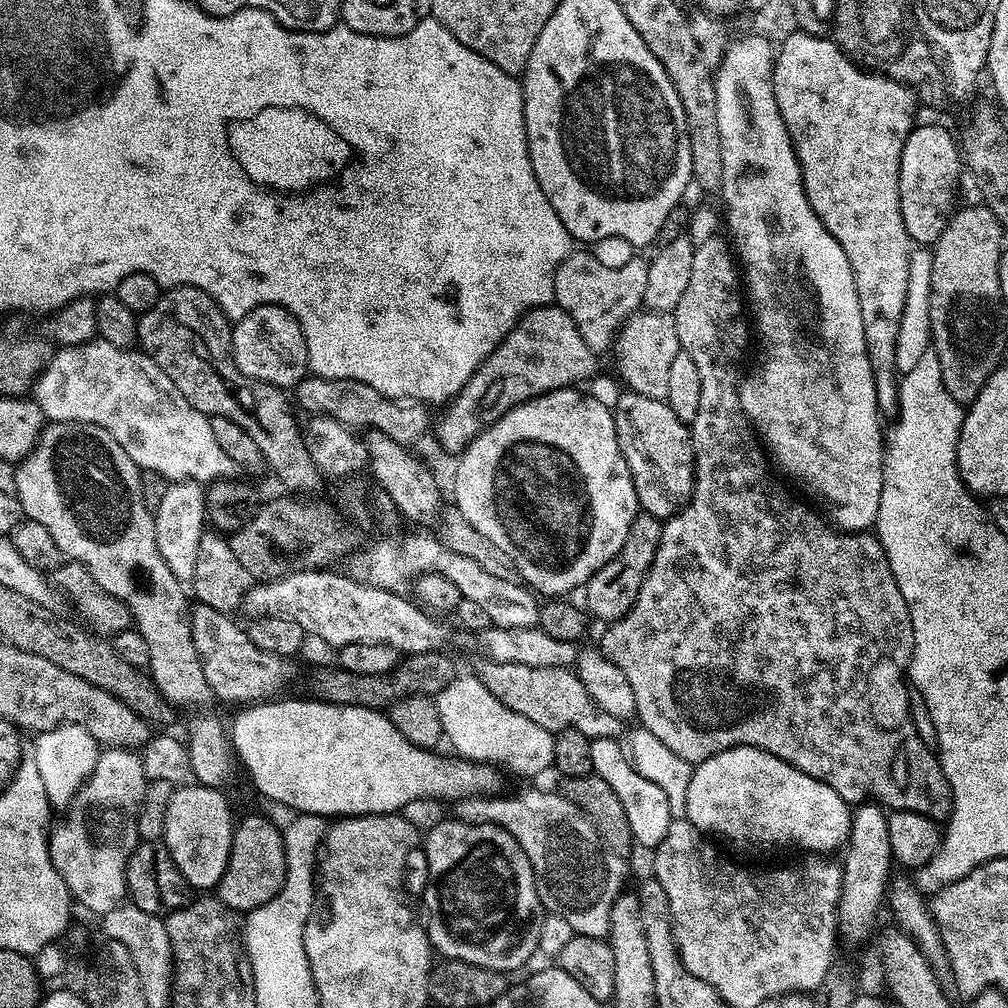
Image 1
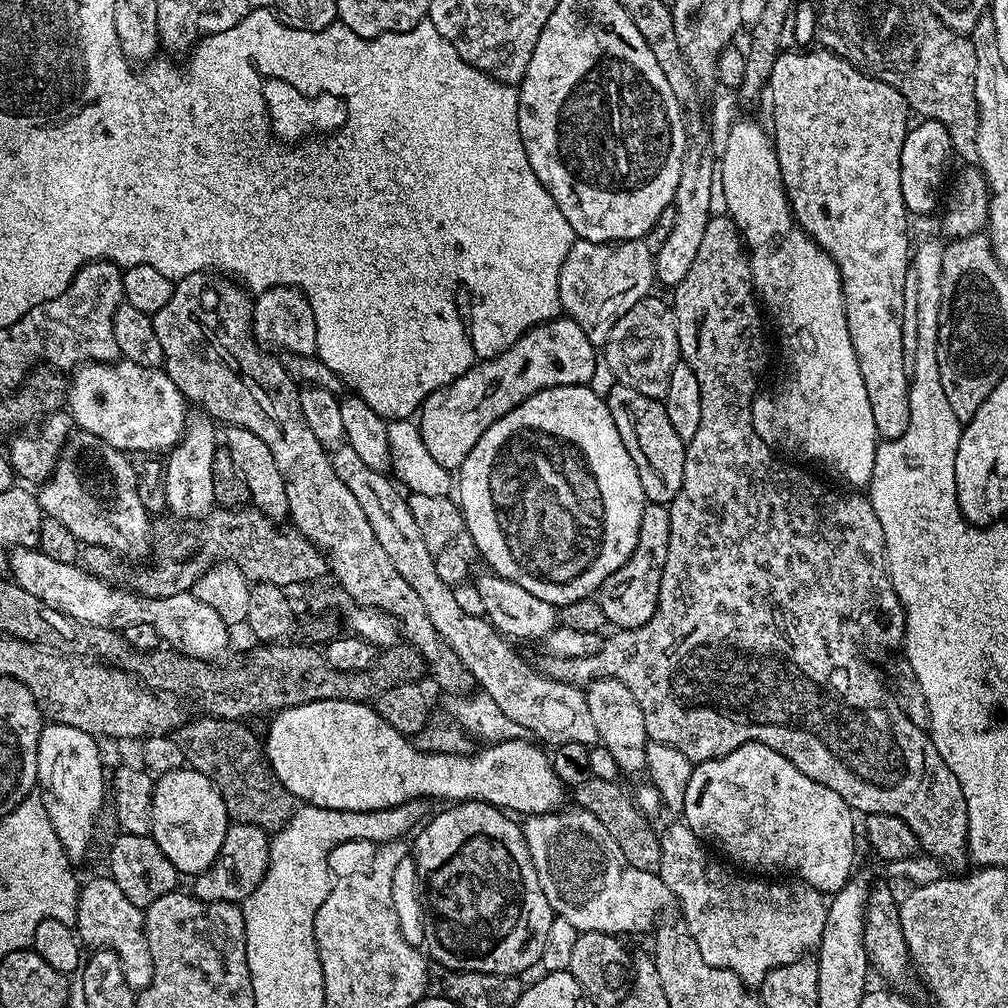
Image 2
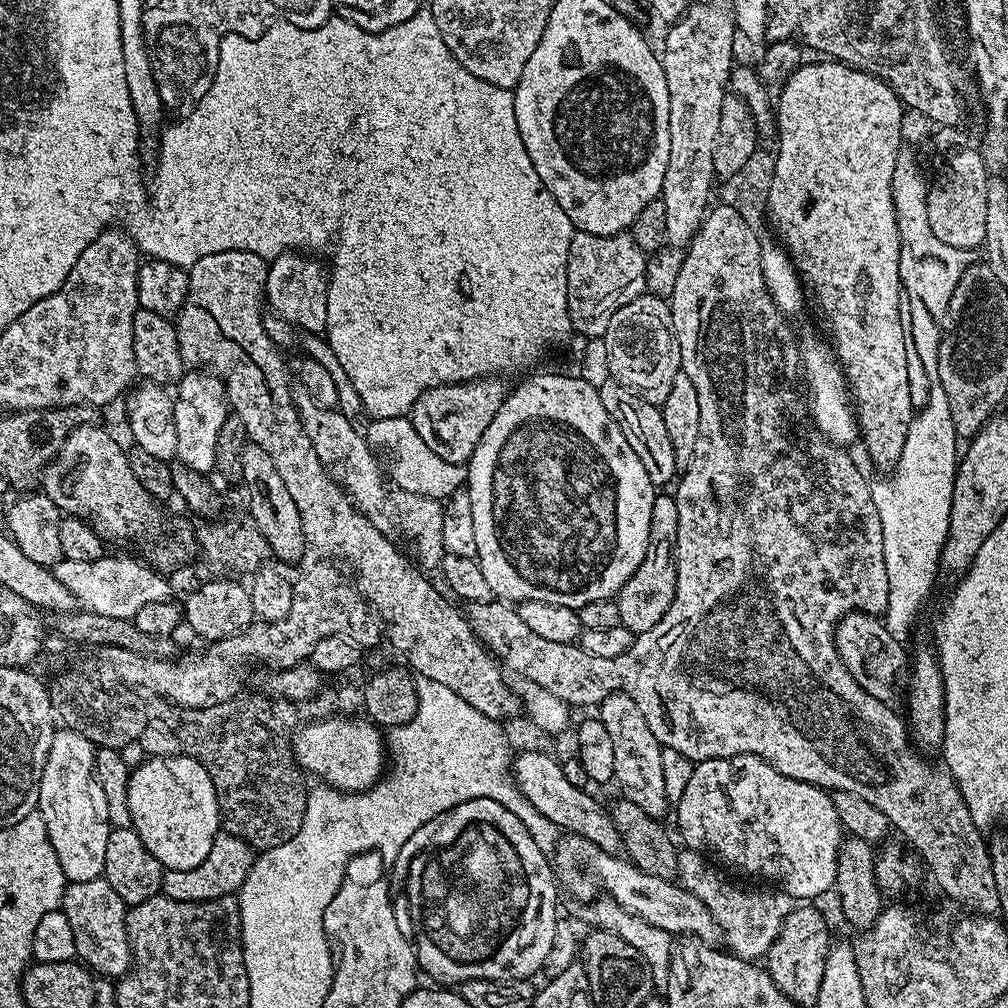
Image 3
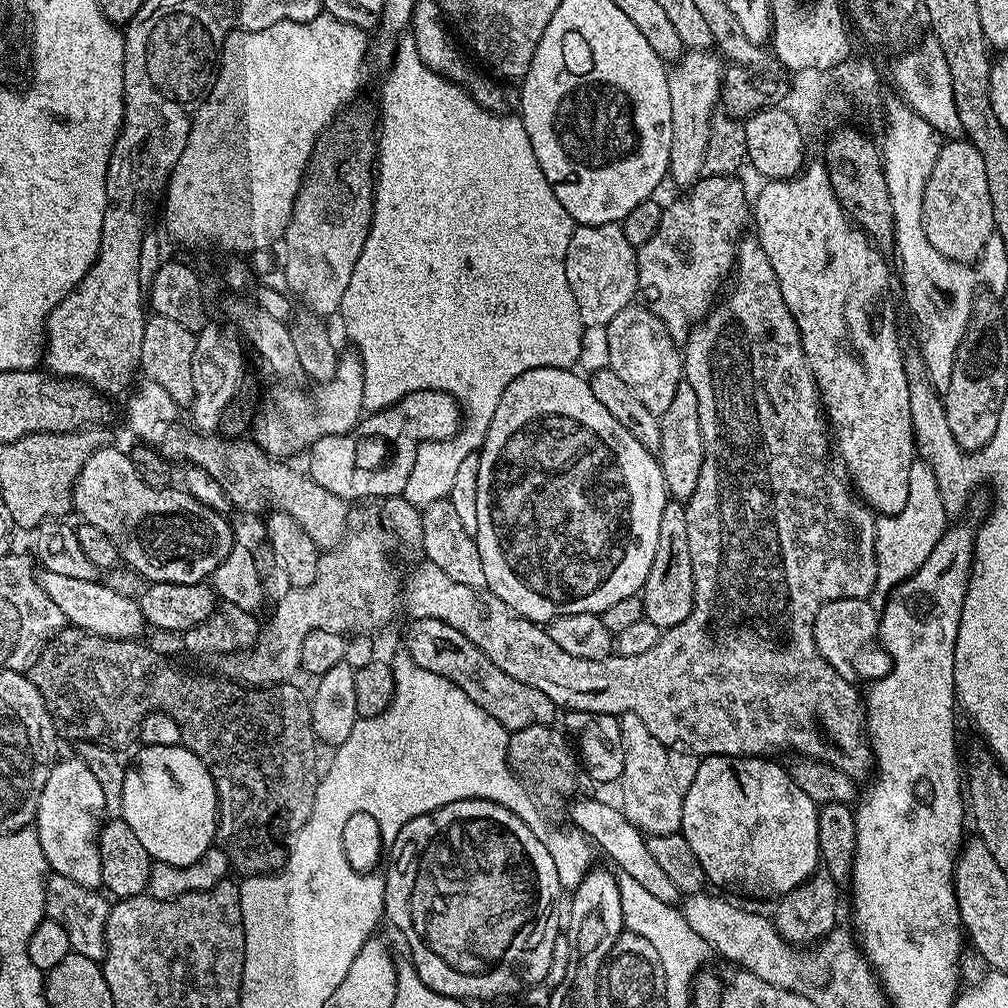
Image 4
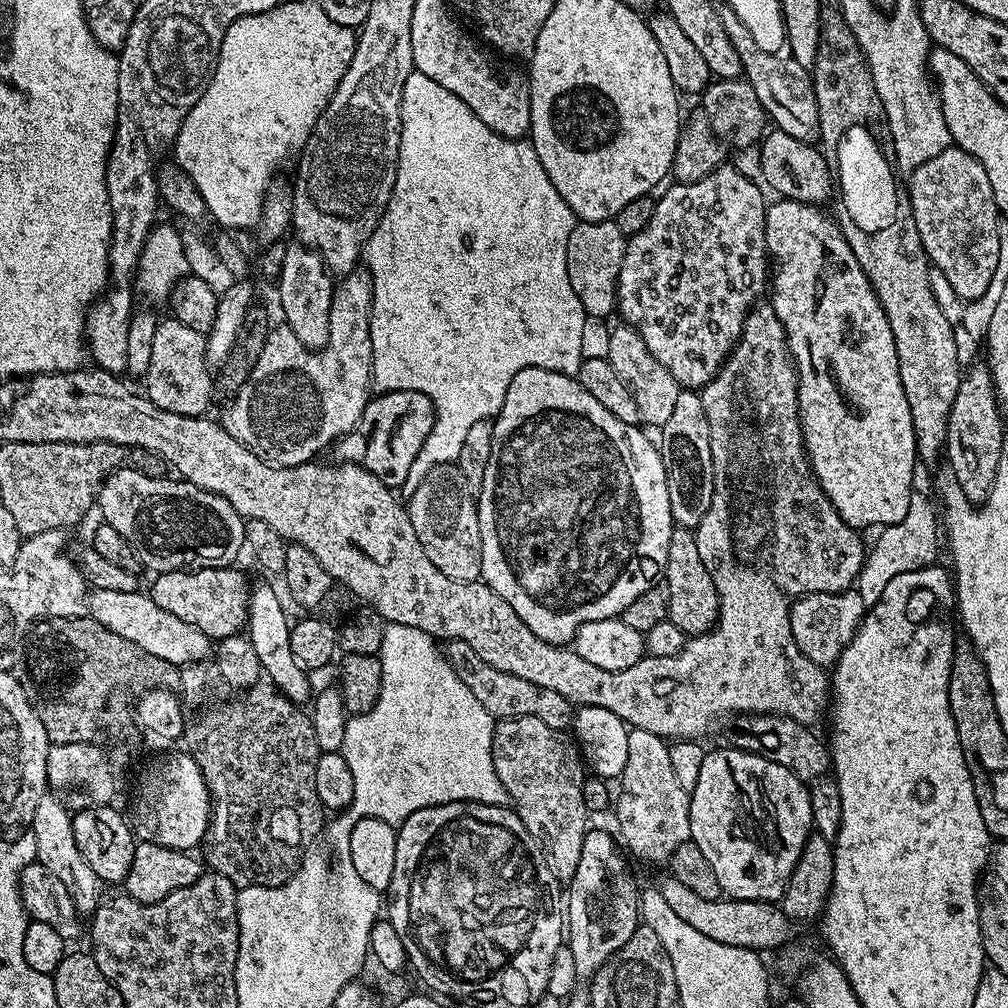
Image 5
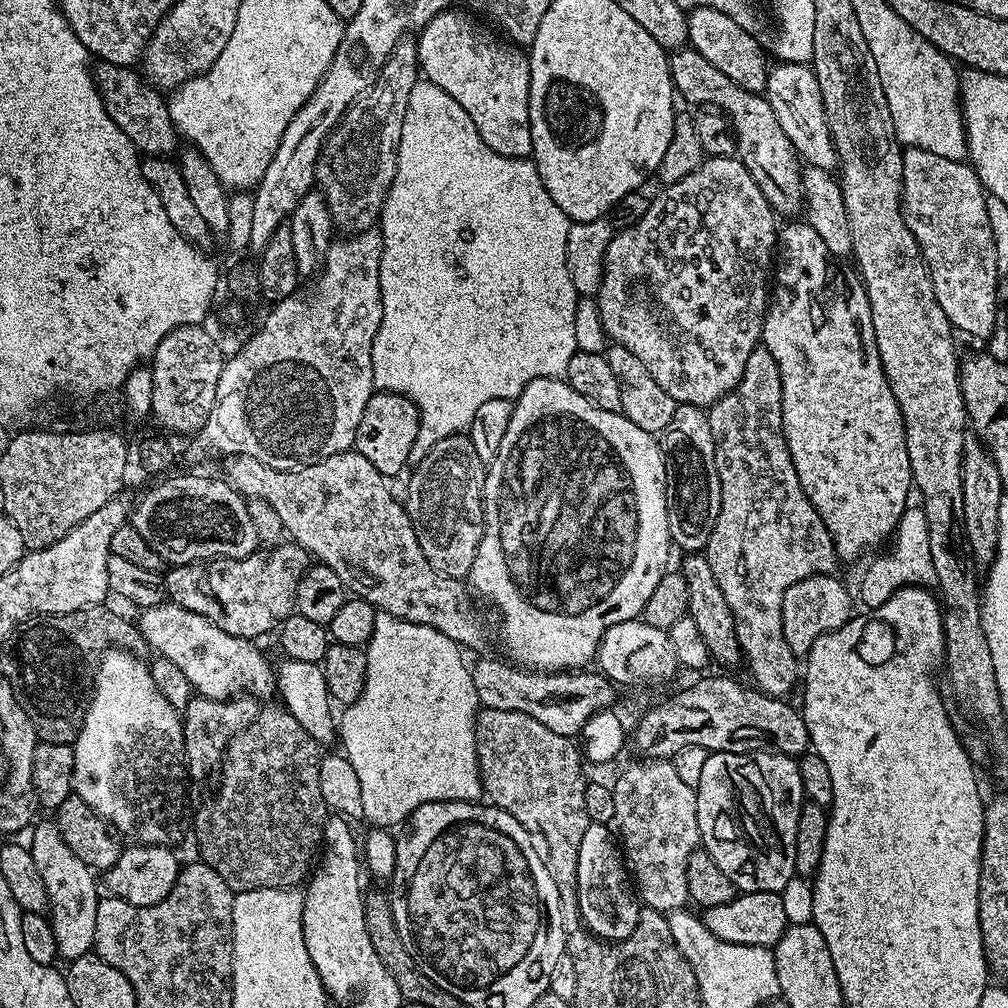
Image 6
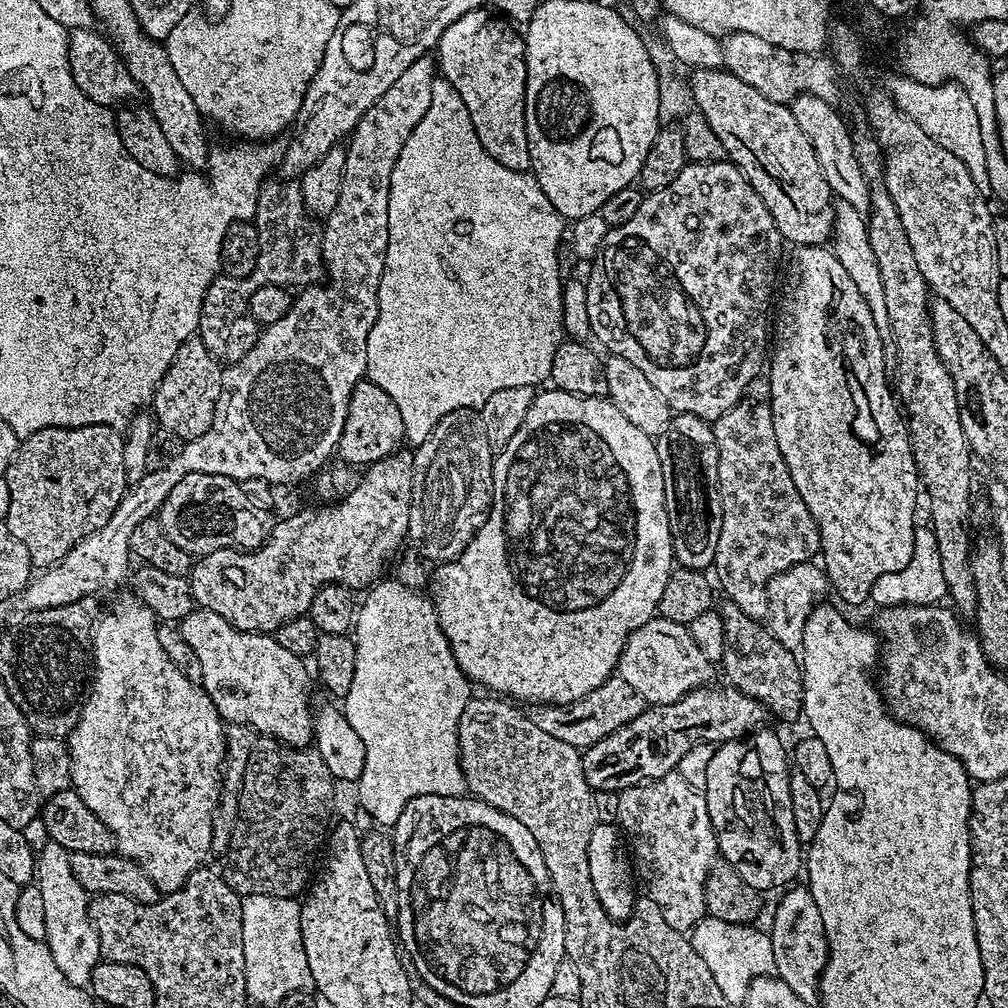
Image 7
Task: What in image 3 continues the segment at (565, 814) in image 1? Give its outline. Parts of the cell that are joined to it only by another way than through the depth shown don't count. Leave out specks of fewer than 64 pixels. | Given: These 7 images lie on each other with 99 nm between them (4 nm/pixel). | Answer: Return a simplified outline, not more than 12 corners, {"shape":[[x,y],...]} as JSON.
{"shape":[[569,835],[563,891],[596,892],[667,932],[717,939],[708,907],[679,883]]}

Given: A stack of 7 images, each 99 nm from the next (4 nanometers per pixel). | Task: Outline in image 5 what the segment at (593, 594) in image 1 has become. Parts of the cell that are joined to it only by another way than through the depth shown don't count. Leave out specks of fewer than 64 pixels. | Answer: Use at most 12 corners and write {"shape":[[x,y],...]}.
{"shape":[[673,527],[662,573],[668,619],[708,631],[720,595],[693,529]]}

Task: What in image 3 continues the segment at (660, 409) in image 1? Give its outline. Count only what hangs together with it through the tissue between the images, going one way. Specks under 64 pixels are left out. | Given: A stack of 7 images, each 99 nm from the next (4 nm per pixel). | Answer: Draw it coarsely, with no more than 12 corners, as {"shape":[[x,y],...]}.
{"shape":[[611,378],[602,406],[634,446],[650,482],[677,479],[660,408]]}

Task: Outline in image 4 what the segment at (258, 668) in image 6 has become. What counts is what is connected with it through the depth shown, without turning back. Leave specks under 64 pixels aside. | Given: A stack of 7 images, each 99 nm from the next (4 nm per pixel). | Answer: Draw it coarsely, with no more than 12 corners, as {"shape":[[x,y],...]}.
{"shape":[[41,571],[71,627],[111,640],[143,637],[139,603],[99,579]]}

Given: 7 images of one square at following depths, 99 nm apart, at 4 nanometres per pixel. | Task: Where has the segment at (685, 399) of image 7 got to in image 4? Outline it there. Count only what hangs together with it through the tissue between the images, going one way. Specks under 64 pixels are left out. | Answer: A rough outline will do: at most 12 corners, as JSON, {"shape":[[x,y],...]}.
{"shape":[[736,176],[669,203],[636,249],[639,299],[677,342],[733,275],[750,224]]}

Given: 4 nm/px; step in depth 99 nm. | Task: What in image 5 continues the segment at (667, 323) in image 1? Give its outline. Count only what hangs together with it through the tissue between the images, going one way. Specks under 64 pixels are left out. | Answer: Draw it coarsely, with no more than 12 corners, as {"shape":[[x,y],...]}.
{"shape":[[629,324],[607,358],[634,394],[641,421],[670,422],[682,390]]}

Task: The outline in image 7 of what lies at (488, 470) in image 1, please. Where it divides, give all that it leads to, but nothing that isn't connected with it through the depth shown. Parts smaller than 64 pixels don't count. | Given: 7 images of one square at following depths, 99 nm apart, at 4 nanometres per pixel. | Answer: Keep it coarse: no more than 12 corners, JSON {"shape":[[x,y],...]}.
{"shape":[[535,393],[430,599],[473,685],[572,704],[674,567],[656,440]]}

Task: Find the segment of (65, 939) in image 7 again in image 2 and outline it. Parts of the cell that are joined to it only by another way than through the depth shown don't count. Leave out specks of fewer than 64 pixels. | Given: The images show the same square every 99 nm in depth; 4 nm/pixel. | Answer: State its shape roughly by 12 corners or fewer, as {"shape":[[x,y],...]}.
{"shape":[[45,723],[38,795],[73,862],[87,854],[106,772],[86,730]]}

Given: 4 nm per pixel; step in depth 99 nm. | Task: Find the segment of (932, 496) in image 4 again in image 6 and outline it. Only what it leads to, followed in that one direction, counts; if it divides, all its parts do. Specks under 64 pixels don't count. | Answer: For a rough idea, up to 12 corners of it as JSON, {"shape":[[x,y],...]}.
{"shape":[[909,506],[892,549],[860,580],[871,610],[936,575],[923,507]]}

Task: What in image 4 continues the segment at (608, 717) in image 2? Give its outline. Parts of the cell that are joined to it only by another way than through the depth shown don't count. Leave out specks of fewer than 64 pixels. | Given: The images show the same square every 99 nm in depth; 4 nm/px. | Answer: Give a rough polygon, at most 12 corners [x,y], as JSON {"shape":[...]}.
{"shape":[[638,714],[618,717],[625,818],[680,831],[684,798],[668,748]]}

